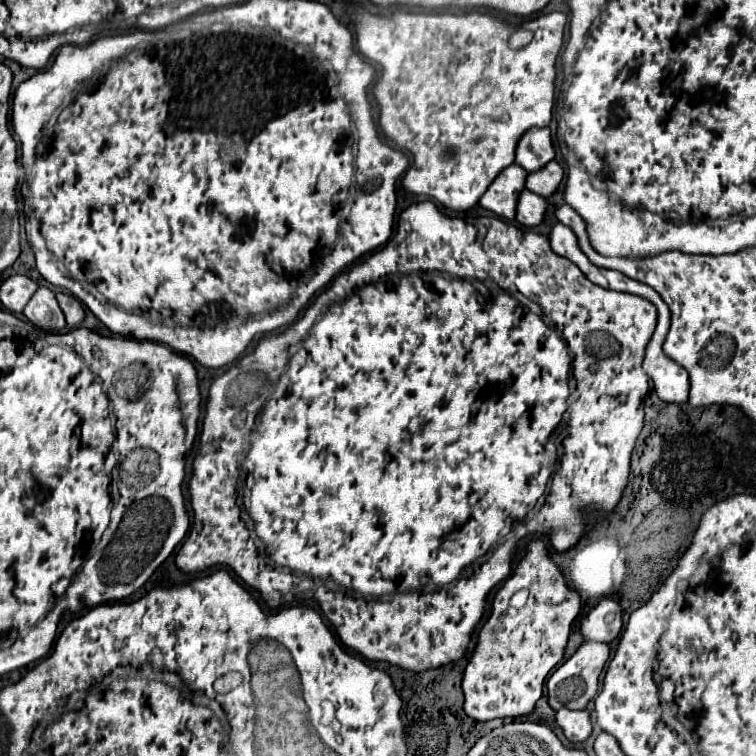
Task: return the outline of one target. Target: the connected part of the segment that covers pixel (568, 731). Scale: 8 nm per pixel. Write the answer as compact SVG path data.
M561 708L555 716L557 724L561 726L565 738L573 744L585 742L591 734L591 720L589 720L589 712L587 710L567 710Z

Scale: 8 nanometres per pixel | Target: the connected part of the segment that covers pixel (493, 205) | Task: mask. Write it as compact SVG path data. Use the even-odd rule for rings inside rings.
M509 166L509 170L503 170L493 180L493 186L489 186L485 198L481 198L479 204L505 220L513 220L519 194L525 190L525 178L527 172L521 166Z

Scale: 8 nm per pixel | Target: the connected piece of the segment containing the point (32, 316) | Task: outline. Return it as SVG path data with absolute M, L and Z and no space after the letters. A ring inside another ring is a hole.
M39 288L29 304L25 306L23 314L29 322L33 322L37 328L47 332L61 332L65 330L65 318L63 312L55 300L55 294L49 288Z

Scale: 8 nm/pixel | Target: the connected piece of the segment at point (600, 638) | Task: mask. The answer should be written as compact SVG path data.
M605 598L581 620L581 634L585 640L609 644L619 636L621 626L621 606L615 600Z

